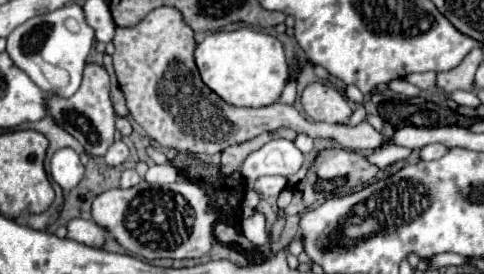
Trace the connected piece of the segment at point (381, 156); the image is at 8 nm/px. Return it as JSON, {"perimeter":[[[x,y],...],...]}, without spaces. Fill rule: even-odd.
{"perimeter":[[[388,145],[388,147],[382,147],[382,149],[376,149],[376,151],[368,153],[366,159],[372,165],[376,165],[378,169],[384,169],[384,167],[390,167],[392,163],[396,163],[396,161],[404,161],[408,155],[410,155],[410,149]]]}

